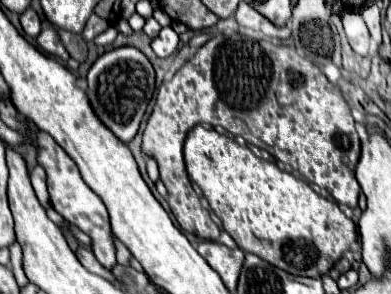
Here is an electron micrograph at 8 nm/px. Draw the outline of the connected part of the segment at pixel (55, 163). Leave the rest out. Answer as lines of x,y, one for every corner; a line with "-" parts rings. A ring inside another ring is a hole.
37,132
37,162
47,172
47,188
49,188
53,208
67,222
79,226
85,234
91,236
91,250
93,250
95,258
105,268
111,270
115,266
115,236
111,232
109,214
107,214
107,208
101,204
101,198
95,192
91,192
91,188
87,188
75,162
69,160
67,152
63,152
63,148
59,148
59,144
47,132

